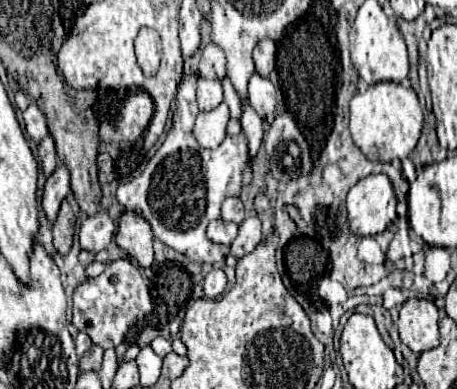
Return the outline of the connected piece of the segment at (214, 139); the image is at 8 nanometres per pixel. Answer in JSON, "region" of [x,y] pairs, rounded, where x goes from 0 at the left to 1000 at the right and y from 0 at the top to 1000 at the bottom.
{"region":[[[495,265],[473,275],[470,296],[431,303],[425,339],[440,339],[440,352],[427,357],[440,378],[475,378],[492,357],[492,326],[503,306],[503,285]]]}

